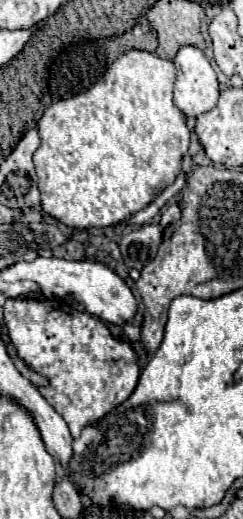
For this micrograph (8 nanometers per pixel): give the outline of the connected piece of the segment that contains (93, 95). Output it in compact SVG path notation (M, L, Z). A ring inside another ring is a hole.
M130 50L130 52L122 54L118 60L114 60L114 64L106 70L106 74L90 90L76 94L72 98L66 98L66 100L58 100L50 108L46 108L46 112L42 114L42 118L38 122L38 134L40 134L42 144L34 152L34 166L36 166L36 174L38 174L42 210L46 214L50 214L52 218L56 218L58 222L62 222L70 228L80 228L80 230L82 228L116 226L120 222L126 222L138 210L146 208L166 186L170 186L174 182L176 174L182 170L182 156L188 152L188 140L190 140L190 130L186 128L184 114L172 102L174 80L176 80L176 68L174 68L172 60L162 60L160 56L156 56L152 52L144 52L144 50Z

